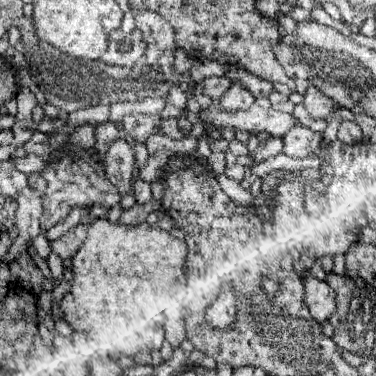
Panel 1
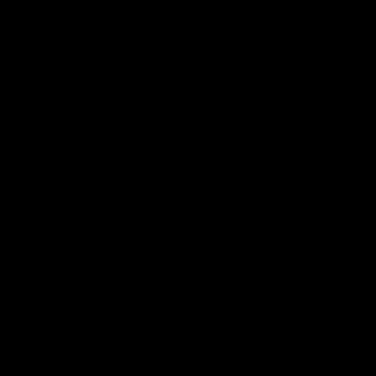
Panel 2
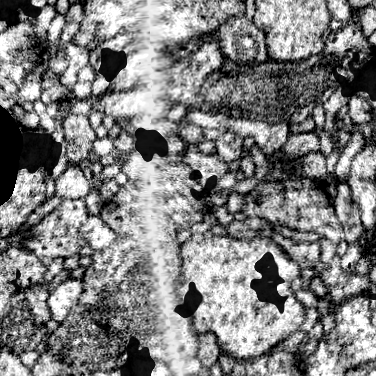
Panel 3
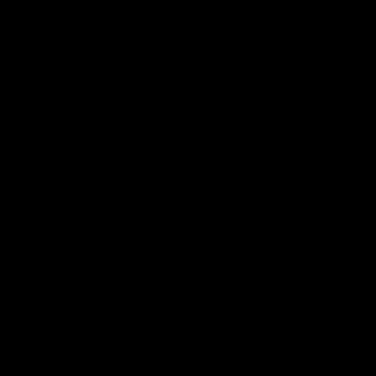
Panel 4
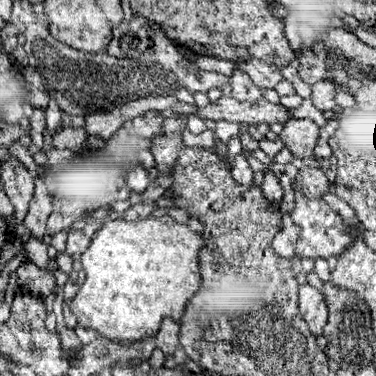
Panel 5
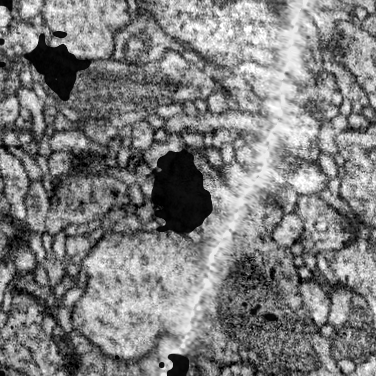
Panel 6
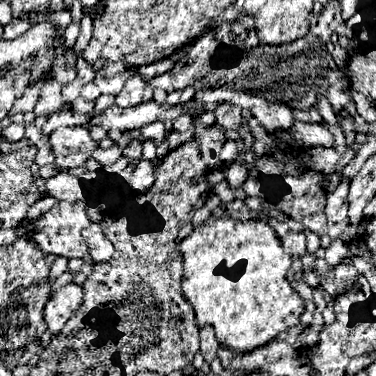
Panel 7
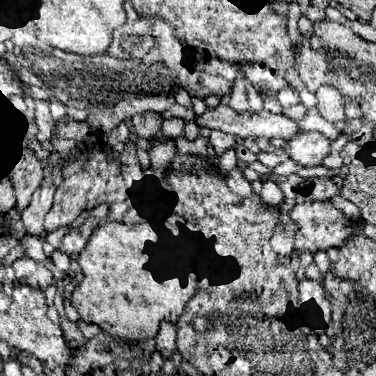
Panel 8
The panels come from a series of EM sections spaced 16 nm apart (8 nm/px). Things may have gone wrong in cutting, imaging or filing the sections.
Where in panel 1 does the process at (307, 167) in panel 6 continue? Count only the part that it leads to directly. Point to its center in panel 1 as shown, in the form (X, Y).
(315, 203)

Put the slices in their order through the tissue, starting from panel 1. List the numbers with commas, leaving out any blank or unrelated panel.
1, 8, 5, 7, 3, 6

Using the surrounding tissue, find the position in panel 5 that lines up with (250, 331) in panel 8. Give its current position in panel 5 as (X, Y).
(254, 328)

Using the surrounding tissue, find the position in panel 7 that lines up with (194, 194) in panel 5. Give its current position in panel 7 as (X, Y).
(187, 197)

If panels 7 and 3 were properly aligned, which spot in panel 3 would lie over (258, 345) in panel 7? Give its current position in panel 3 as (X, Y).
(260, 352)

